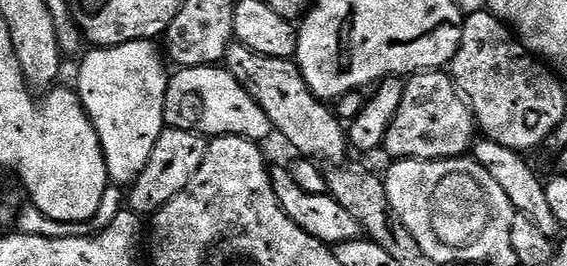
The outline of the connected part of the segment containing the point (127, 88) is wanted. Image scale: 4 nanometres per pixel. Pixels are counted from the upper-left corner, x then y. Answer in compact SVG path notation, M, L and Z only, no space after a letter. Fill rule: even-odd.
M136 40L113 48L90 49L77 74L75 90L96 128L109 177L124 186L132 185L146 169L167 127L168 63L156 44L153 40Z

